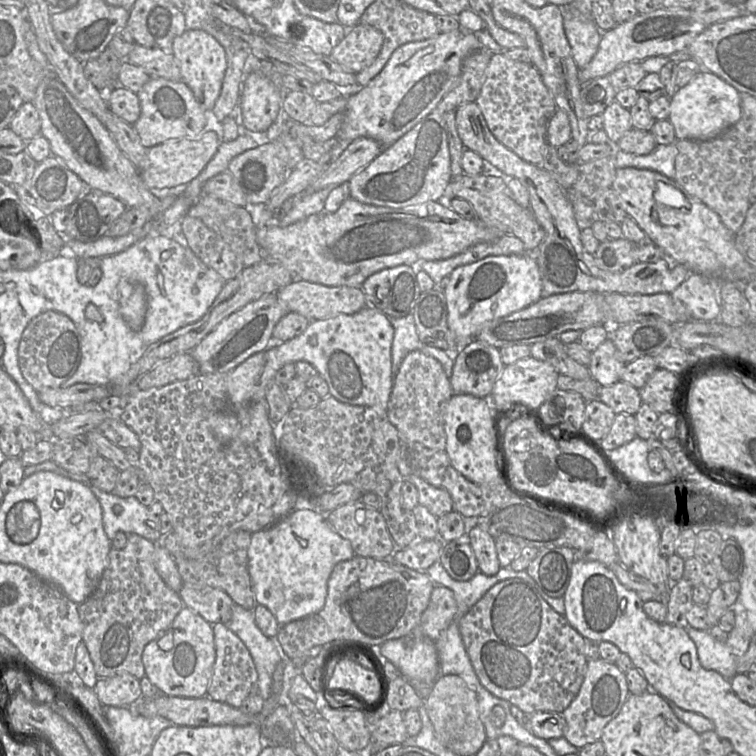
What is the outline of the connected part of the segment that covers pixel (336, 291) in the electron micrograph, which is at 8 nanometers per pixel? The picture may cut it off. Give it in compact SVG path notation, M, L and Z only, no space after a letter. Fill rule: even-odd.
M304 280L292 281L276 292L288 312L299 313L310 321L333 318L339 314L354 314L367 306L366 296L361 288L348 286L325 286Z

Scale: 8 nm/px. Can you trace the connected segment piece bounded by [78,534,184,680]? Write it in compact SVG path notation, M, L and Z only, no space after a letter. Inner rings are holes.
M127 534L127 538L123 549L111 548L109 564L96 590L78 605L78 614L83 626L83 642L98 678L109 678L122 673L129 673L139 680L146 676L142 662L145 646L162 630L167 629L184 607L179 593L169 588L156 570L153 562L156 543L137 534Z

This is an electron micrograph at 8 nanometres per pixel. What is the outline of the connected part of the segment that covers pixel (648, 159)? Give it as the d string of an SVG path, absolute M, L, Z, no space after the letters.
M675 143L657 145L648 155L635 155L624 152L615 147L615 166L620 168L647 169L661 173L669 179L675 178L675 157L677 148Z

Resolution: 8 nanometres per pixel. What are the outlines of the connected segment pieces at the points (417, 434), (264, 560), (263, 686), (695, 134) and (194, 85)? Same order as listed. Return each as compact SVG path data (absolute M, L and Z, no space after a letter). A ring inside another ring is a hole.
M417 350L409 352L394 376L387 406L388 420L396 428L401 443L420 443L426 448L444 451L444 413L446 403L453 394L450 378L437 359Z
M302 502L304 509L294 509L287 517L267 529L252 533L248 548L248 570L257 603L265 606L275 616L280 626L319 612L326 600L327 583L334 567L355 556L351 543L336 533L325 514L315 505Z
M233 604L232 618L225 626L248 648L258 673L258 692L264 700L271 694L272 676L282 653L275 641L262 633L255 621L255 608L245 609Z
M701 71L670 98L668 120L674 127L677 140L712 140L734 125L742 115L740 93L715 74Z
M186 30L173 40L172 54L180 69L182 81L193 92L201 108L212 110L220 95L227 66L224 48L203 30Z

